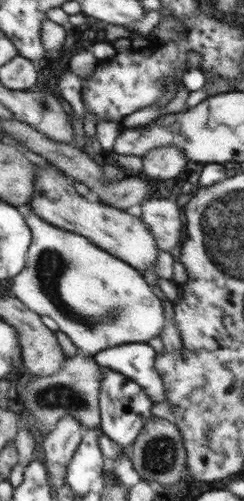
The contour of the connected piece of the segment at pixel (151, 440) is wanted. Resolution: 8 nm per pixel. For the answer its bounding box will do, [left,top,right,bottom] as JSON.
[130,417,186,483]

